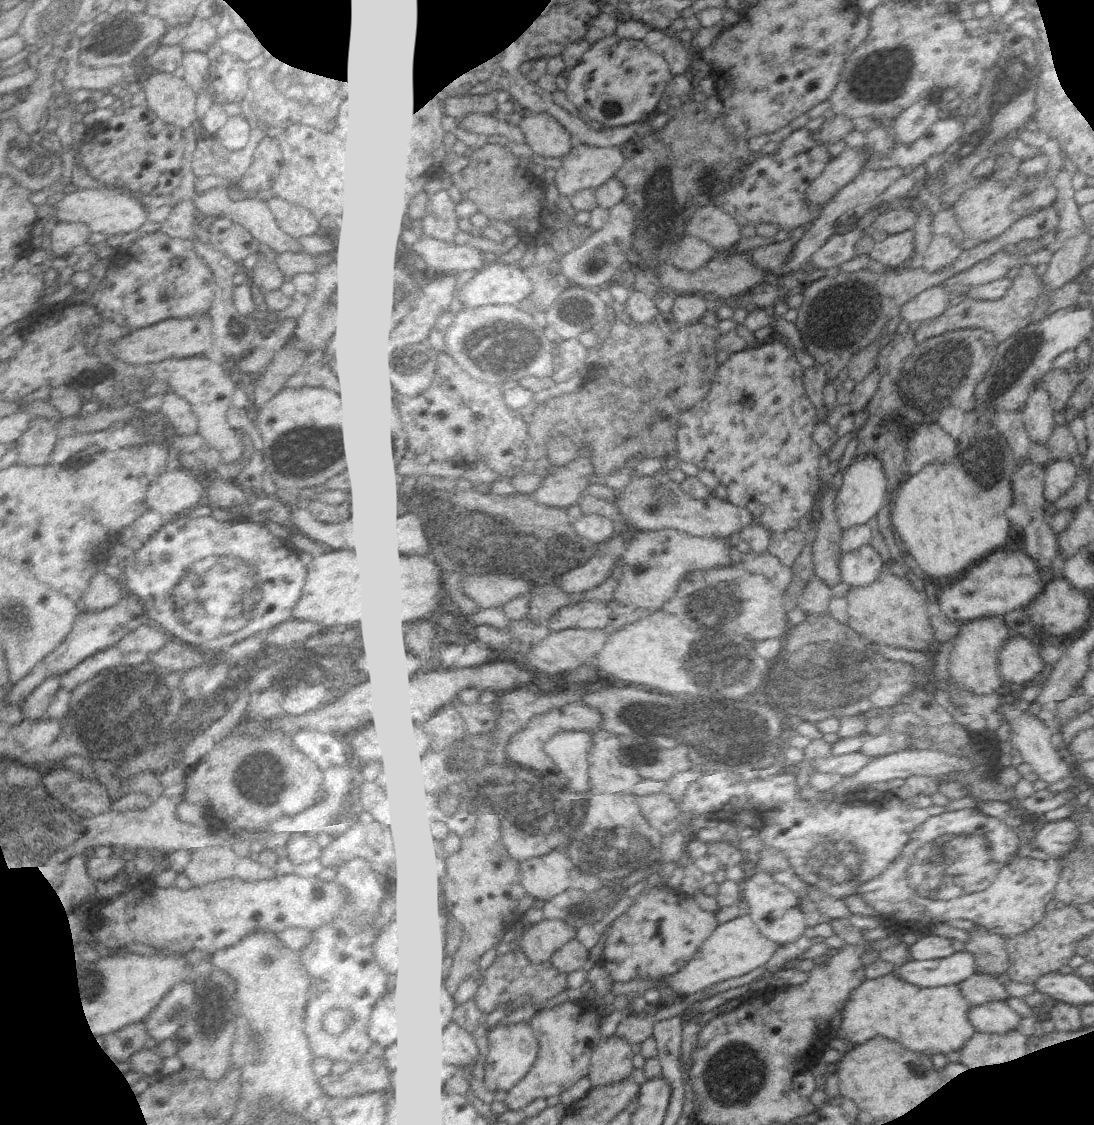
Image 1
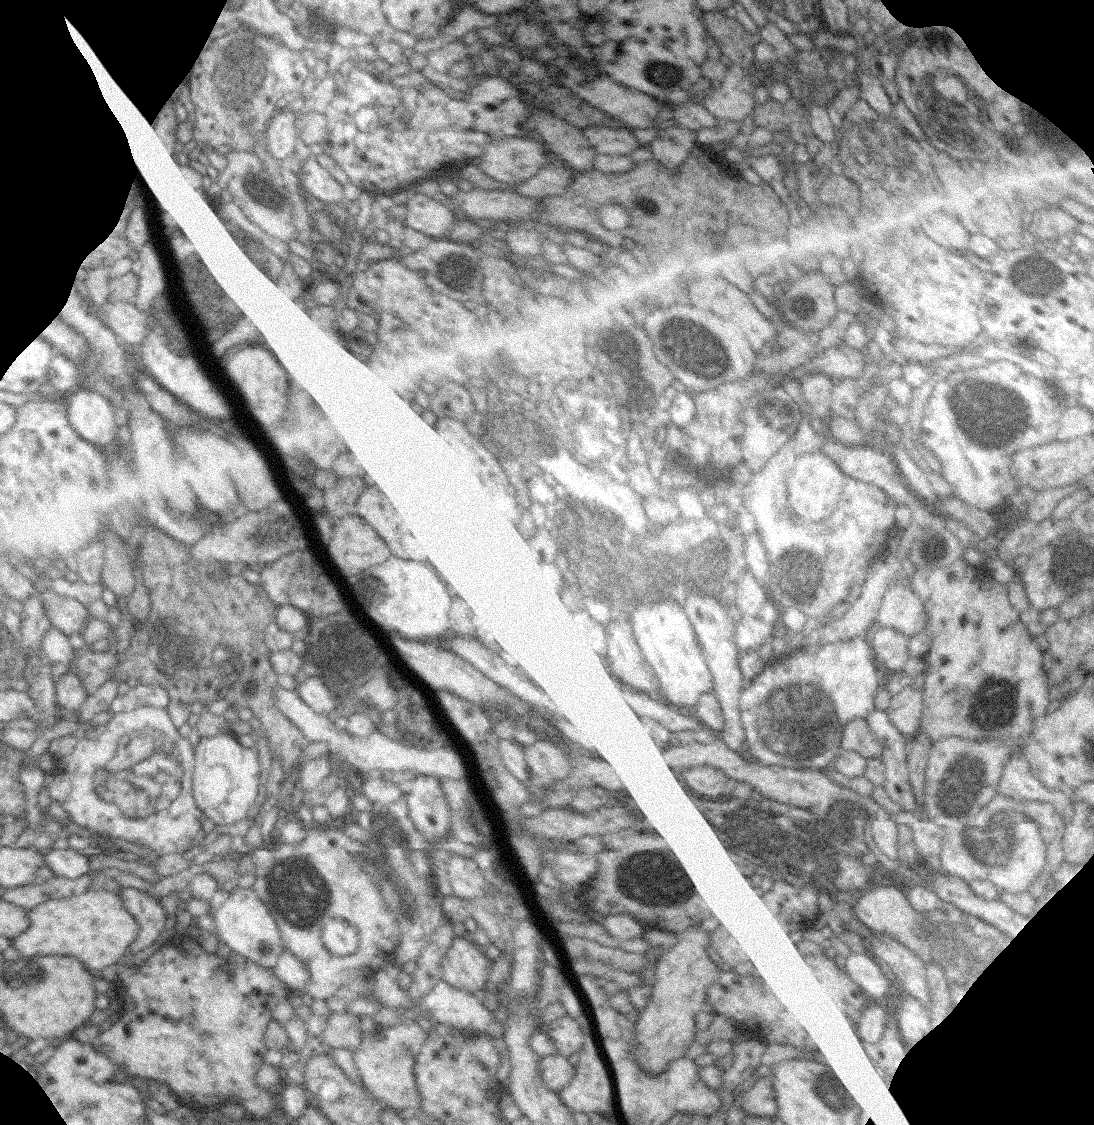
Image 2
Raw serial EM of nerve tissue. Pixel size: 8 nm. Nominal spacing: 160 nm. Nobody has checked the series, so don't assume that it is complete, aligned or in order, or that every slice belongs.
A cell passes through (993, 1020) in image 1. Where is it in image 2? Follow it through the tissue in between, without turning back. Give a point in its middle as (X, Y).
(6, 920)

